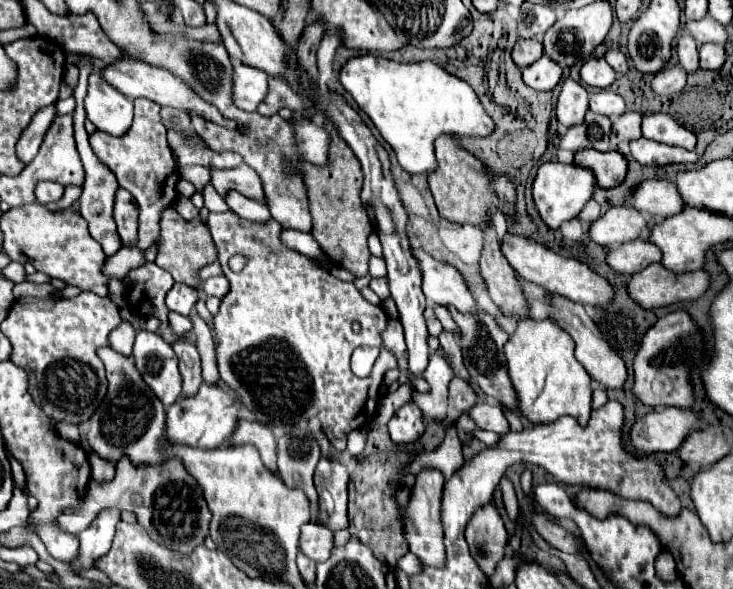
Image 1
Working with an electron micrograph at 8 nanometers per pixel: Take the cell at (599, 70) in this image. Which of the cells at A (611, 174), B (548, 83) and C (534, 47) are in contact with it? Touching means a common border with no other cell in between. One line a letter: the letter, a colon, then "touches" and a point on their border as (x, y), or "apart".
A: apart
B: apart
C: apart

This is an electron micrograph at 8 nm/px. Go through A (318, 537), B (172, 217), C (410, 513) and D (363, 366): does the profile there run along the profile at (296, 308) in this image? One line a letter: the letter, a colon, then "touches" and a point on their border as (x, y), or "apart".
A: apart
B: touches (212, 240)
C: apart
D: touches (374, 361)

